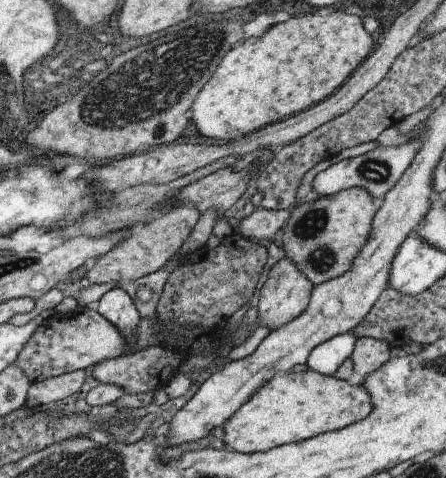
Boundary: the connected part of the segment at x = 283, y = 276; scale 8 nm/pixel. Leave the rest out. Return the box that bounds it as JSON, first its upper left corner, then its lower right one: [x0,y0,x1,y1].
[255,257,313,332]

